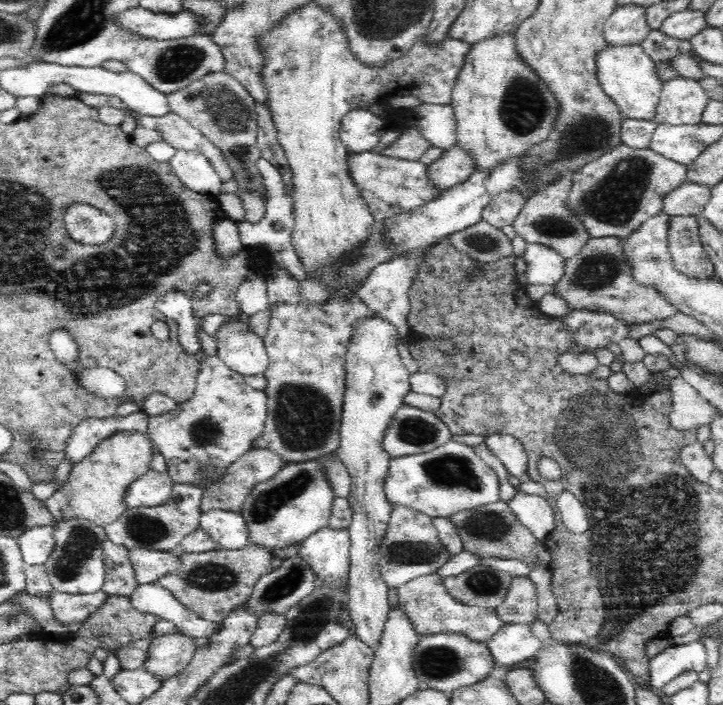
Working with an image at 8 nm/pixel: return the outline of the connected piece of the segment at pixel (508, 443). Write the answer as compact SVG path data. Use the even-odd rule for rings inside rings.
M491 434L485 437L485 443L510 474L520 477L527 470L526 453L520 442L511 434Z

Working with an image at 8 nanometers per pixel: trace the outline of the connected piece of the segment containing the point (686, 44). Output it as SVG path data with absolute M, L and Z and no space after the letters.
M659 29L651 30L649 36L640 43L644 52L653 61L667 61L677 54L694 53L689 40L676 40L664 36Z

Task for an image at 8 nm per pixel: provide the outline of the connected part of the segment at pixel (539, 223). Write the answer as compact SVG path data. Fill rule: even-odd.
M568 173L552 185L548 189L535 193L528 200L527 206L524 206L512 226L517 236L522 237L527 243L544 244L556 250L565 260L572 259L578 256L580 250L586 246L586 242L591 240L590 231L583 219L572 210L569 204L574 187L572 174Z

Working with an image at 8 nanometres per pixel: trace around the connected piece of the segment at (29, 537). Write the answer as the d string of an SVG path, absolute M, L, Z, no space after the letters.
M56 521L53 525L50 524L50 526L36 526L36 528L29 528L20 534L20 536L17 536L16 539L22 553L23 561L27 566L43 565L49 559L55 545L53 526L56 526Z

